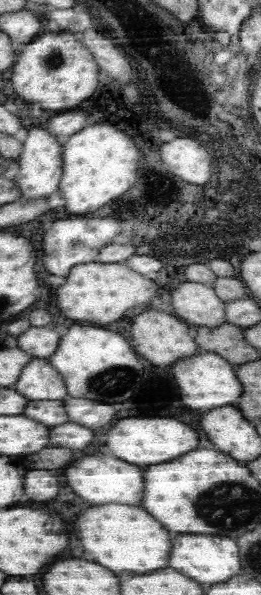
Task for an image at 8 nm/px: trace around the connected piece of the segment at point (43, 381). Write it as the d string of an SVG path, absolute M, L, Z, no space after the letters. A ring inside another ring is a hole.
M33 357L22 372L16 390L30 400L63 400L68 396L64 377L48 360Z

